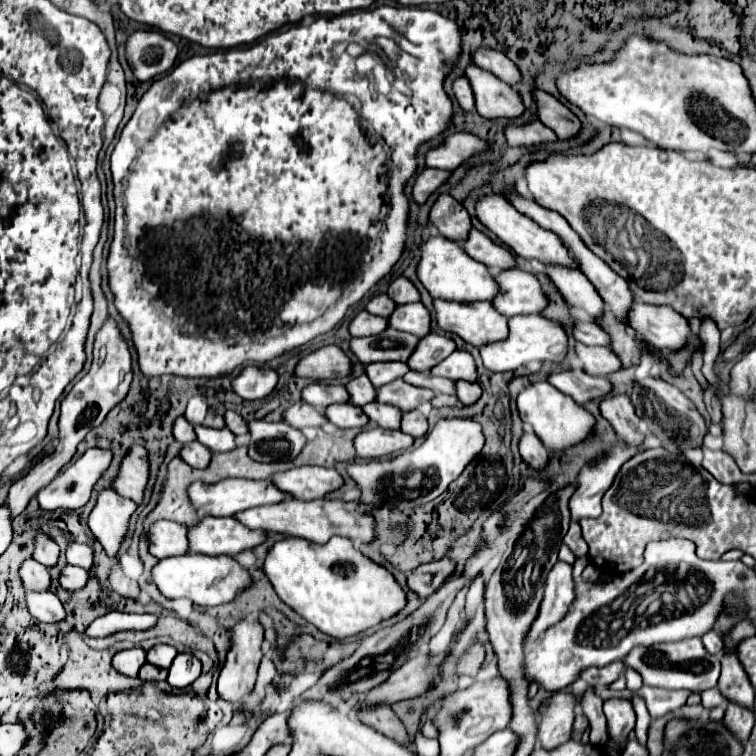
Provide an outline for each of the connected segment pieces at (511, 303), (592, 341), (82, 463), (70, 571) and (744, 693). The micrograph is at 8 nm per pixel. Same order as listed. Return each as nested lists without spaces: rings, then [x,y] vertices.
[[[507,269],[507,271],[501,271],[499,275],[495,275],[495,283],[499,285],[499,293],[495,295],[495,299],[491,299],[491,305],[505,317],[541,313],[547,307],[547,297],[541,291],[541,285],[533,273],[525,273],[521,269]]]
[[[573,317],[573,337],[585,345],[609,345],[609,335],[595,323]]]
[[[87,449],[75,463],[69,463],[49,485],[45,485],[37,495],[37,503],[41,509],[79,509],[89,497],[91,489],[101,477],[101,473],[111,463],[109,449]]]
[[[65,565],[61,569],[59,585],[63,589],[75,591],[75,589],[81,589],[85,583],[87,583],[87,571],[85,569],[79,569],[79,567],[73,567],[73,565]]]
[[[723,649],[721,651],[721,677],[719,677],[719,689],[721,693],[739,705],[753,707],[755,689],[739,663],[737,649]]]

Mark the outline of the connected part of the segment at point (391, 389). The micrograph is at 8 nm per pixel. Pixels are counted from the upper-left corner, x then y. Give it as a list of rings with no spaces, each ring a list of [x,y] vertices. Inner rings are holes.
[[[395,379],[395,381],[391,381],[391,383],[377,389],[377,401],[379,403],[399,407],[401,411],[411,411],[419,403],[431,401],[433,397],[435,397],[435,393],[431,389],[413,387],[413,385],[405,383],[403,379]]]

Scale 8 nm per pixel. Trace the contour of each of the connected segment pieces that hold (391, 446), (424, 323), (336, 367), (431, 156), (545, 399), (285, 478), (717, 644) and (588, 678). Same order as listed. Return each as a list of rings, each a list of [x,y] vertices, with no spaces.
[[[377,425],[363,427],[355,437],[355,451],[361,459],[381,459],[413,445],[413,437],[399,429],[383,429]]]
[[[417,301],[417,303],[397,305],[395,313],[391,313],[387,323],[393,329],[407,331],[407,333],[411,333],[415,337],[423,337],[423,335],[427,335],[429,327],[431,327],[431,315],[423,307],[423,303]]]
[[[337,345],[319,347],[299,359],[295,367],[297,377],[307,377],[311,381],[321,379],[343,379],[351,373],[349,357]]]
[[[451,133],[441,143],[437,143],[435,147],[431,147],[427,151],[425,165],[427,167],[435,167],[435,169],[451,171],[457,165],[461,165],[461,161],[465,161],[467,157],[471,157],[475,153],[481,153],[485,149],[487,149],[485,141],[481,141],[475,135]]]
[[[539,381],[539,383],[531,383],[523,387],[517,397],[517,409],[521,419],[533,427],[533,431],[537,433],[537,437],[543,441],[543,445],[549,451],[565,449],[577,441],[583,441],[595,425],[595,419],[589,411],[579,407],[571,397],[551,387],[547,381]]]
[[[305,465],[271,475],[271,483],[295,499],[309,501],[309,499],[321,499],[329,491],[341,487],[343,479],[335,469]]]
[[[709,631],[709,633],[703,635],[703,645],[705,645],[705,649],[707,649],[711,655],[717,655],[719,649],[721,649],[721,639],[719,639],[717,633]]]
[[[621,661],[609,663],[609,665],[605,665],[605,667],[589,667],[587,671],[581,673],[581,679],[583,679],[587,685],[595,687],[595,689],[607,687],[609,683],[613,683],[613,681],[617,679],[617,675],[619,675],[619,671],[621,671],[623,667],[625,667],[625,665],[623,665]]]

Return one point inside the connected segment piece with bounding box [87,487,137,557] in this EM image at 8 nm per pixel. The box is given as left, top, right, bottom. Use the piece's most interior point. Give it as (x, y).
(108, 520)

